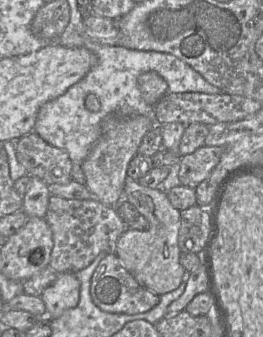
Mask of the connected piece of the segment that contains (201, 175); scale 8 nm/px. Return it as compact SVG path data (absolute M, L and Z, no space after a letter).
M202 146L191 154L181 157L179 180L181 185L195 189L208 179L220 162L224 149L218 146Z

